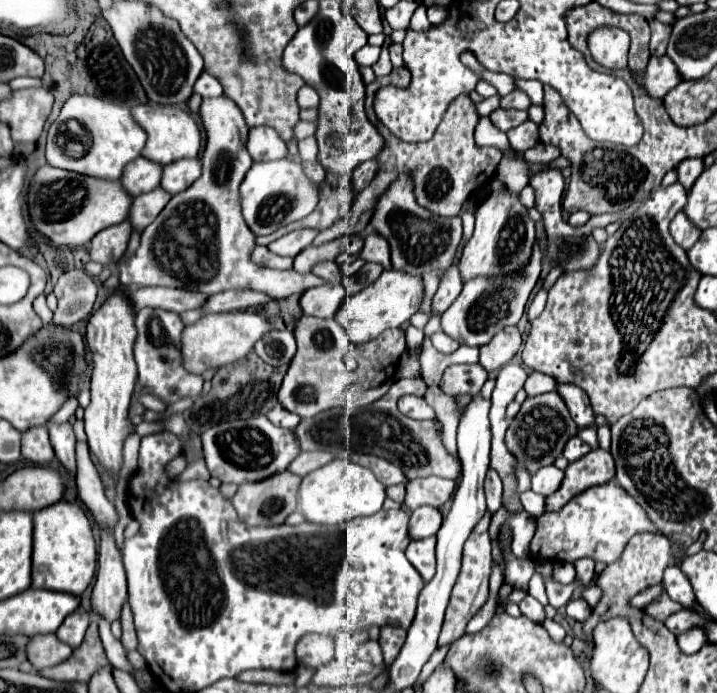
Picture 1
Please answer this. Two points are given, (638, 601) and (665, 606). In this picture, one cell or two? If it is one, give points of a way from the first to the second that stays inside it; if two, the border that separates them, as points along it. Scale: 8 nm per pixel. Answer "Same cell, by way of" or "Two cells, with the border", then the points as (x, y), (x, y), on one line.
Two cells, with the border (644, 610), (652, 602), (655, 602), (655, 600), (659, 600), (659, 597), (661, 596), (663, 590)

